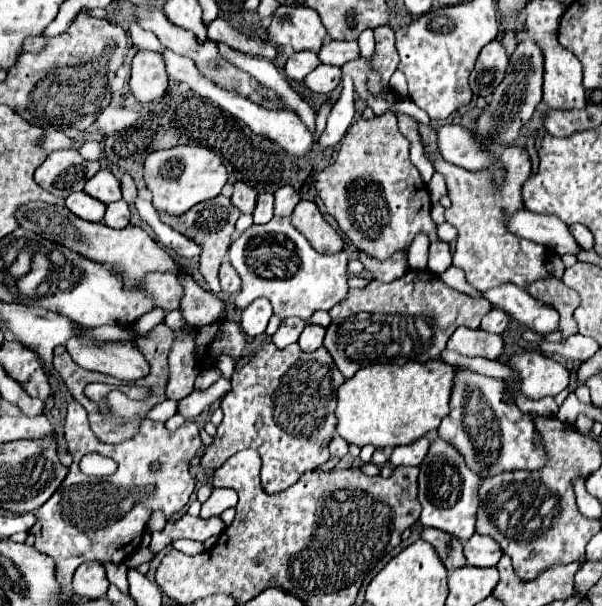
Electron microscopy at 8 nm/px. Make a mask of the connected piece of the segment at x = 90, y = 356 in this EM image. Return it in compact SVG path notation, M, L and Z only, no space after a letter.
M69 340L69 354L81 368L109 374L125 382L135 382L149 374L145 356L133 348L133 344L103 344L97 348L95 344L85 346L85 340Z

